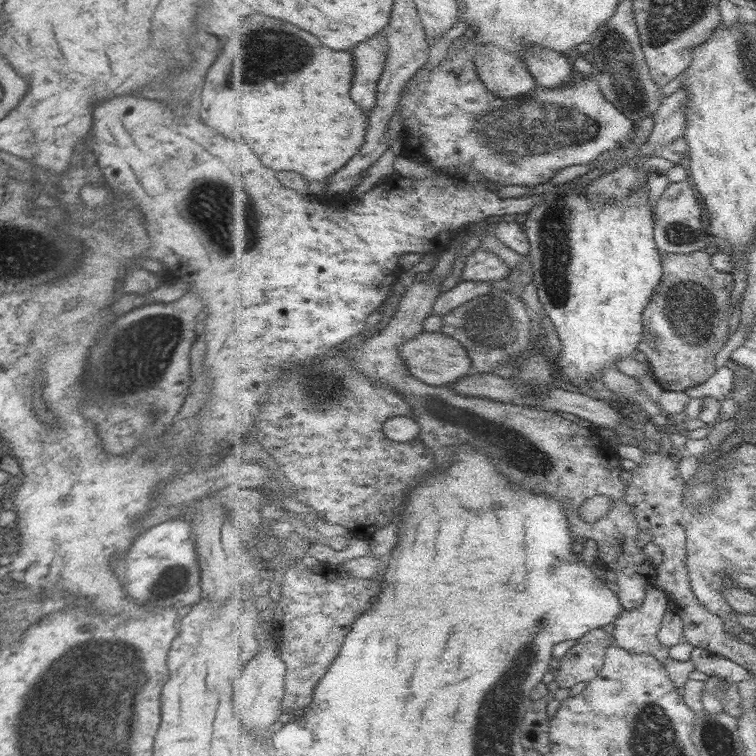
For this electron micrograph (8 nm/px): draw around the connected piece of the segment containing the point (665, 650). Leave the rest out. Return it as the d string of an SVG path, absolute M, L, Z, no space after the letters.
M653 583L645 605L627 610L617 620L614 636L616 643L632 652L651 652L664 664L670 658L670 647L660 640L660 631L666 613L673 607L670 594Z

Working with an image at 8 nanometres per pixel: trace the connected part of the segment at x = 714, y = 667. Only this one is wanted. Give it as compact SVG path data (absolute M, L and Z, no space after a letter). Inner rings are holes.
M694 650L691 653L691 660L698 672L704 672L709 677L718 676L730 683L742 682L749 678L747 668L715 653L704 656L704 650Z

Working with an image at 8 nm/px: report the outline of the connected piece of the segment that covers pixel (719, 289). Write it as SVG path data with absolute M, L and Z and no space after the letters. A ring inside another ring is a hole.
M703 250L694 251L688 254L667 253L663 256L663 265L667 273L663 281L656 289L651 305L644 313L644 324L648 328L644 333L643 344L640 345L642 353L647 354L653 372L660 384L668 391L684 391L701 385L706 387L710 376L717 372L714 356L729 339L728 319L731 315L730 296L734 287L732 273L717 271L711 266L711 255ZM659 338L664 340L658 351L650 345L650 340Z

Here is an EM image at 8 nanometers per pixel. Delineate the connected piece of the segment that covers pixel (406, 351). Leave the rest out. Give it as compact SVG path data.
M444 330L424 331L416 338L409 340L401 348L401 353L411 371L420 380L441 388L458 382L460 378L475 372L473 358L469 355L469 350L457 338L446 334Z

